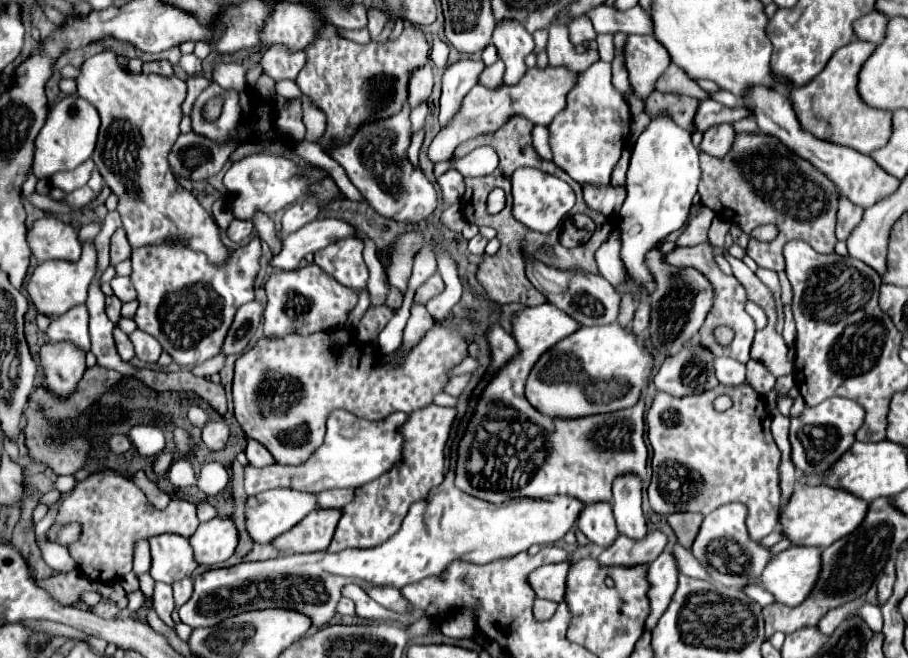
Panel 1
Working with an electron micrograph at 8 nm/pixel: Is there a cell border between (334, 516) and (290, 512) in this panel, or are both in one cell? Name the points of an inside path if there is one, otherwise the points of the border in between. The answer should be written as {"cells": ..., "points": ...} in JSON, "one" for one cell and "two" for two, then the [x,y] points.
{"cells":"two","points":[[270,543],[275,540],[275,537],[294,528],[311,511],[318,508]]}

